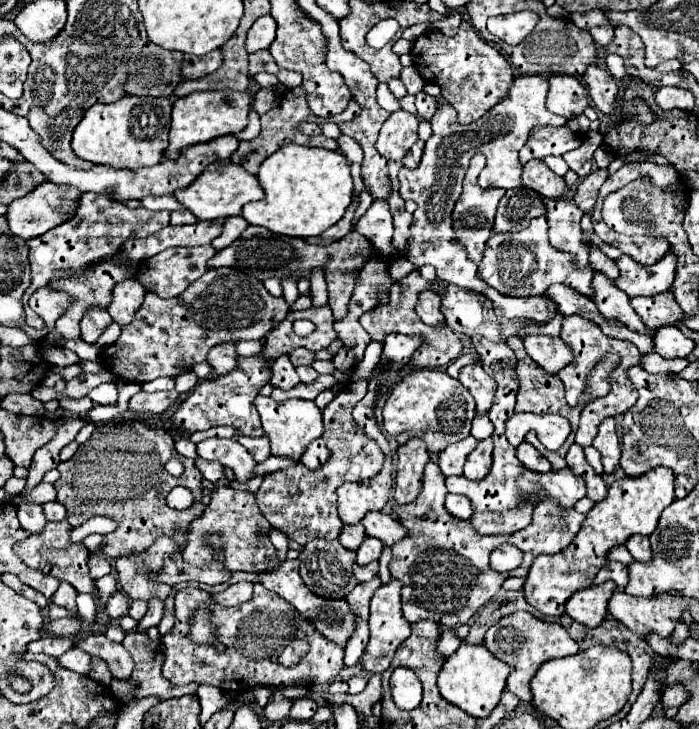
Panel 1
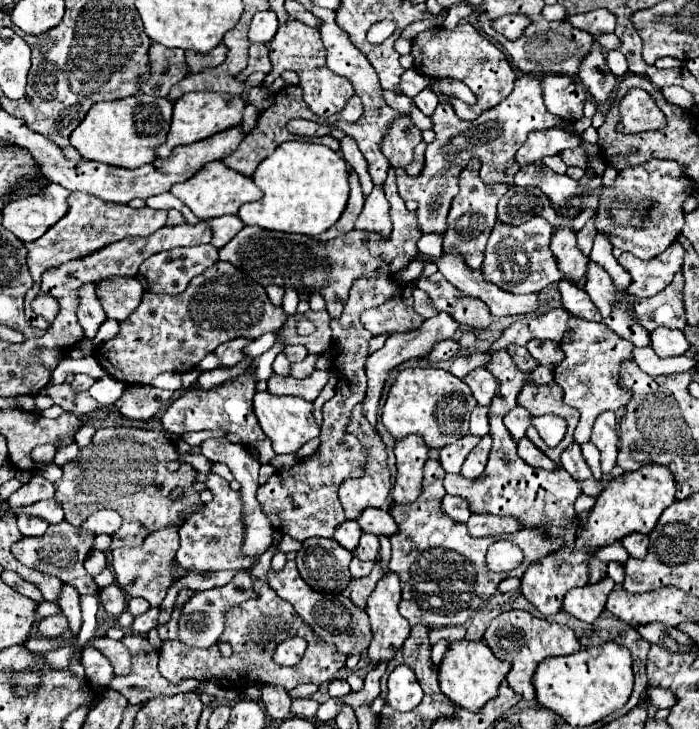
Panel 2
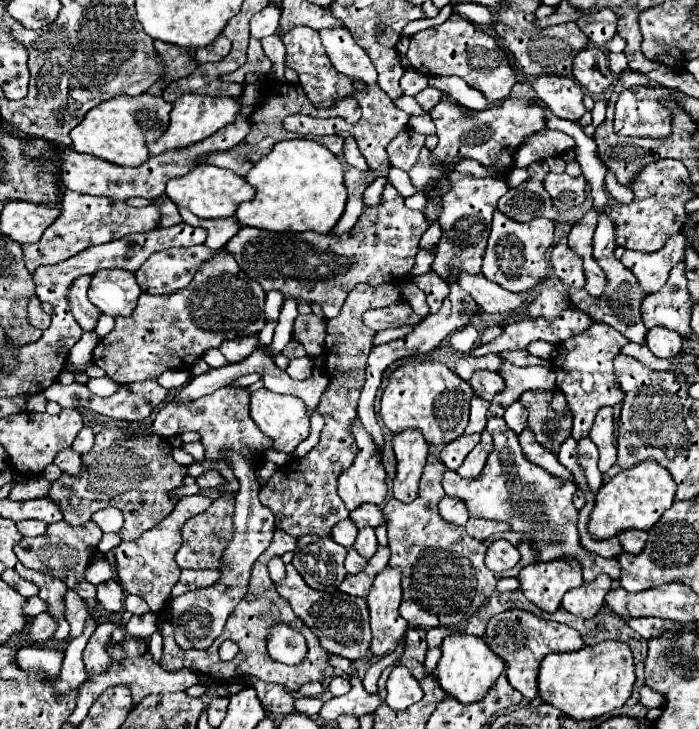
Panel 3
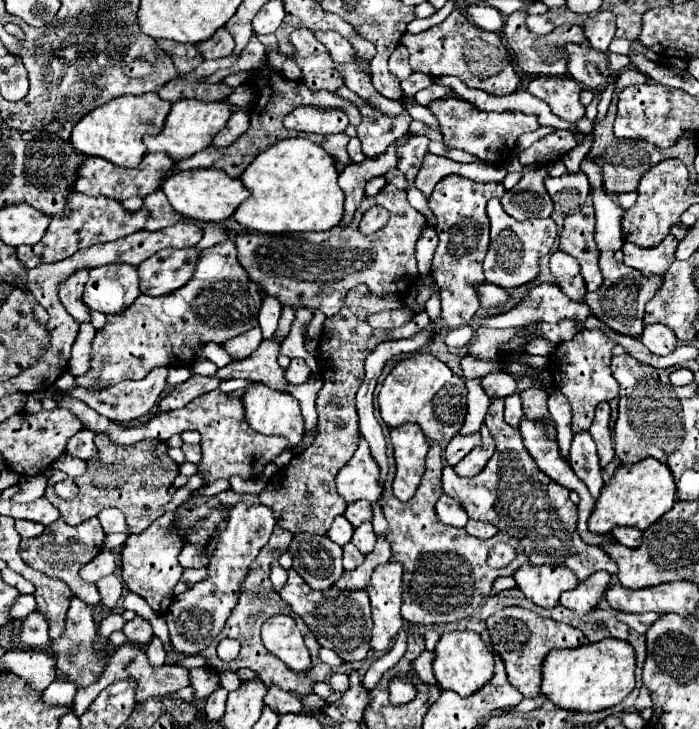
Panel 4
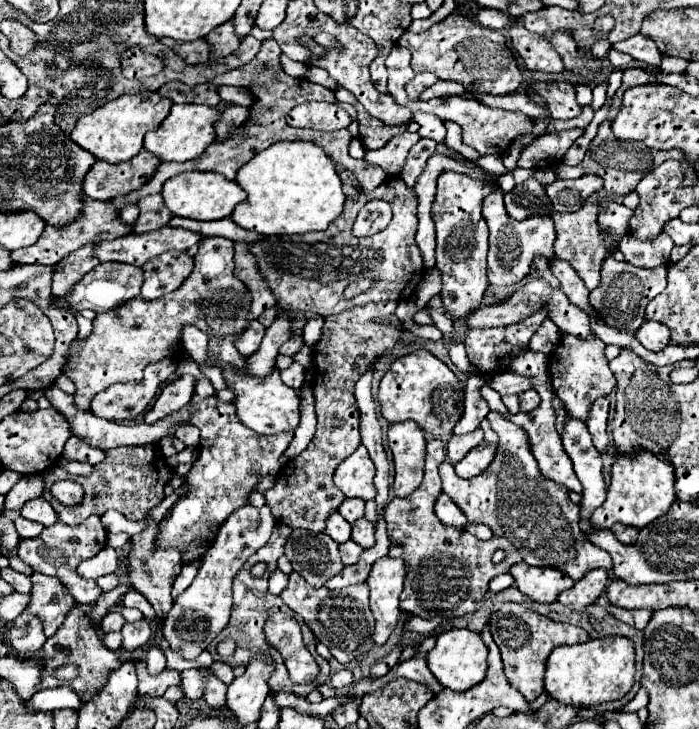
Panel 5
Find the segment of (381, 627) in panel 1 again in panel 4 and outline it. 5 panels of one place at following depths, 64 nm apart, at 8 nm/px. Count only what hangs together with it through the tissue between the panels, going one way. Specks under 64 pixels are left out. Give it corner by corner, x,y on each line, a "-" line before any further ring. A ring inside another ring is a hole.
388,562
376,568
366,592
370,596
374,620
370,648
386,652
390,648
390,642
396,638
398,630
404,626
404,620
400,616
402,564

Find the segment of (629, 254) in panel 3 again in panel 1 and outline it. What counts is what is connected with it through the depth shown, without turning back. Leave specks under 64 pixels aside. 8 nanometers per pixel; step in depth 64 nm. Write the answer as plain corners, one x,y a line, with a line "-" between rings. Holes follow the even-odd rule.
622,254
616,264
620,268
616,288
628,296
656,296
668,292
676,272
674,258
662,258
658,264
654,264
654,268
640,268
640,264
632,262
630,256

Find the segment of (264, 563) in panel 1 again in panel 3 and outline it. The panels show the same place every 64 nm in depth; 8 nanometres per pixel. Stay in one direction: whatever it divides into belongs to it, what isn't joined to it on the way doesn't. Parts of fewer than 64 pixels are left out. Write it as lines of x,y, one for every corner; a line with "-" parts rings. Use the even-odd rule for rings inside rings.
204,472
198,478
200,486
210,486
216,488
222,496
218,500
214,500
206,512
186,520
186,524
182,526
182,546
178,550
178,566
180,568
192,568
192,570
206,570
206,568
220,568
222,566
222,554
234,534
234,524
232,524
232,516
234,516
234,492
226,490
226,482
218,472

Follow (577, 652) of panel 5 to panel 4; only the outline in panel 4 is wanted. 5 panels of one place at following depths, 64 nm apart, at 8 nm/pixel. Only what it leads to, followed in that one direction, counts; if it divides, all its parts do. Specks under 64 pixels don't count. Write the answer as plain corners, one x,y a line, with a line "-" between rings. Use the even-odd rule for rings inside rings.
616,638
574,650
552,650
542,664
542,694
570,712
600,712
620,704
634,690
634,648

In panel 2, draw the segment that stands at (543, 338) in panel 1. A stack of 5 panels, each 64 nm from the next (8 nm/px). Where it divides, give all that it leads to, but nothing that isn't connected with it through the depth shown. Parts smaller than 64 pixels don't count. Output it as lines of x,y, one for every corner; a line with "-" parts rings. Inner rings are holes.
528,342
526,348
530,356
546,368
556,368
564,360
564,352
558,342

